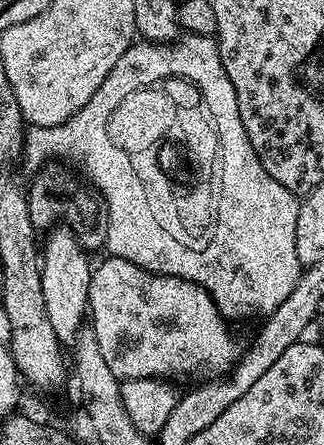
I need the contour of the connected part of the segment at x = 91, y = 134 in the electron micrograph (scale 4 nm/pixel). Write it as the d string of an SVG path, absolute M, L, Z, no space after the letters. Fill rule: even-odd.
M190 33L172 43L141 39L129 45L127 51L119 55L115 67L107 71L107 79L99 83L99 91L95 91L83 108L71 115L71 119L55 127L34 125L26 132L23 157L36 167L54 159L74 161L69 162L74 166L85 165L84 176L105 197L109 208L107 242L110 246L117 245L116 256L164 277L182 277L202 285L213 297L217 310L227 319L260 318L271 314L283 299L287 299L287 295L291 295L291 291L295 291L295 283L303 272L295 251L299 197L271 179L263 163L259 163L259 155L255 155L255 147L251 147L251 139L247 139L247 127L243 127L243 119L239 119L239 99L235 99L235 87L231 87L227 71L223 71L223 59L213 37ZM167 71L185 71L207 79L212 110L220 124L221 145L225 145L225 197L219 234L221 253L225 253L225 257L233 253L233 261L237 261L237 257L253 261L253 269L257 269L253 277L245 277L245 273L237 277L237 269L229 273L225 265L217 265L217 253L184 253L181 245L173 245L170 233L157 229L156 221L149 217L145 193L141 193L141 185L137 185L137 177L133 177L129 161L125 161L125 157L121 157L105 137L105 117L109 117L109 109L119 105L129 89L136 91L145 85L145 81L153 81Z

